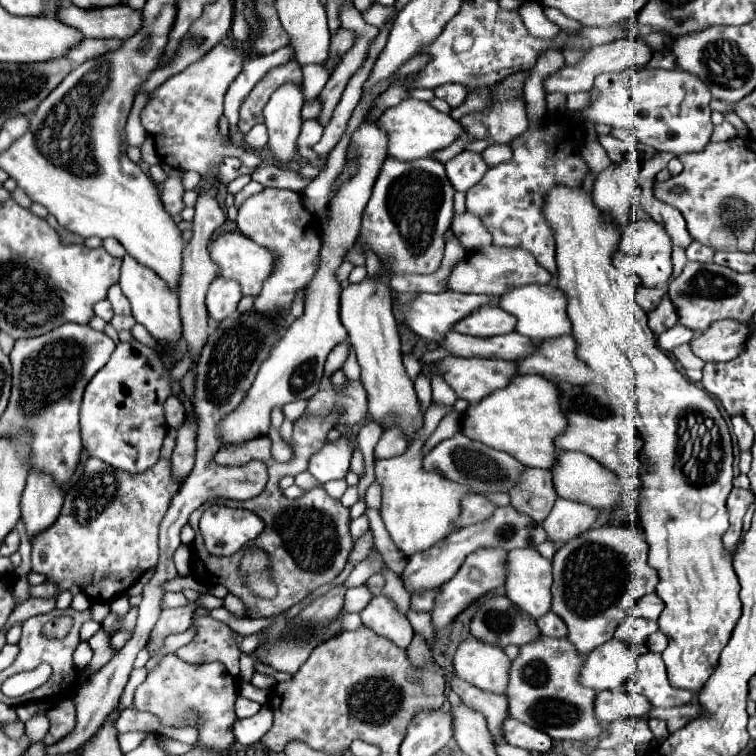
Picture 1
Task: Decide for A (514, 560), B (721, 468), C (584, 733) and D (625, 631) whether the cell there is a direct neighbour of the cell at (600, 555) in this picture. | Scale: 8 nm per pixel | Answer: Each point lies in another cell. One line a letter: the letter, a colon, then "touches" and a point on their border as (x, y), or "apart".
A: touches (550, 586)
B: touches (651, 565)
C: touches (575, 646)
D: touches (618, 625)

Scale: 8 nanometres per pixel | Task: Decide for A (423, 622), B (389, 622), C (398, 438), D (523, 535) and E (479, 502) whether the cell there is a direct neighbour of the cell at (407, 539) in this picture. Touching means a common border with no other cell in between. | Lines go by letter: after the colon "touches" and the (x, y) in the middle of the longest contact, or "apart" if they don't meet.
A: apart
B: apart
C: touches (395, 455)
D: touches (432, 545)
E: touches (459, 510)

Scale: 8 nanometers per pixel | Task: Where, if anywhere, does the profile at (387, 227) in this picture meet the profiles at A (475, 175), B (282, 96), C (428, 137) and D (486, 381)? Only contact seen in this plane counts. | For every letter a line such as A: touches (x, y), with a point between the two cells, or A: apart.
A: touches (448, 178)
B: apart
C: touches (408, 160)
D: apart

